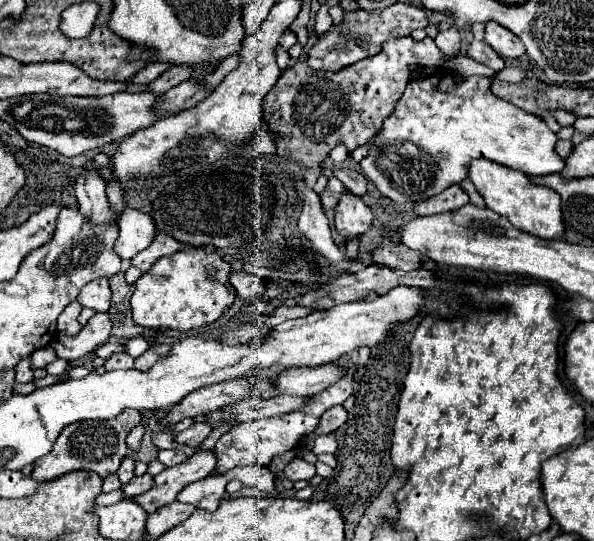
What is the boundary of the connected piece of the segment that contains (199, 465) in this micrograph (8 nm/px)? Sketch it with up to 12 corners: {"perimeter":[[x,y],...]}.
{"perimeter":[[197,448],[185,462],[157,474],[137,496],[151,514],[171,504],[187,484],[209,476],[217,456]]}

